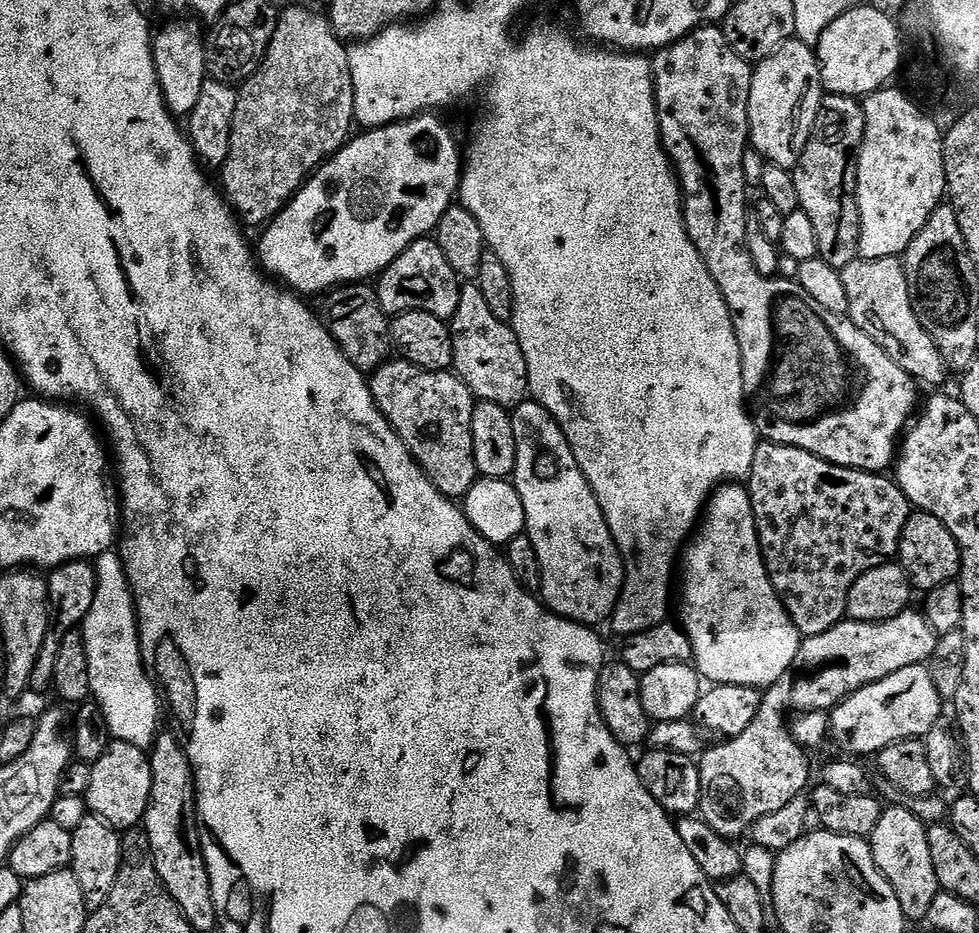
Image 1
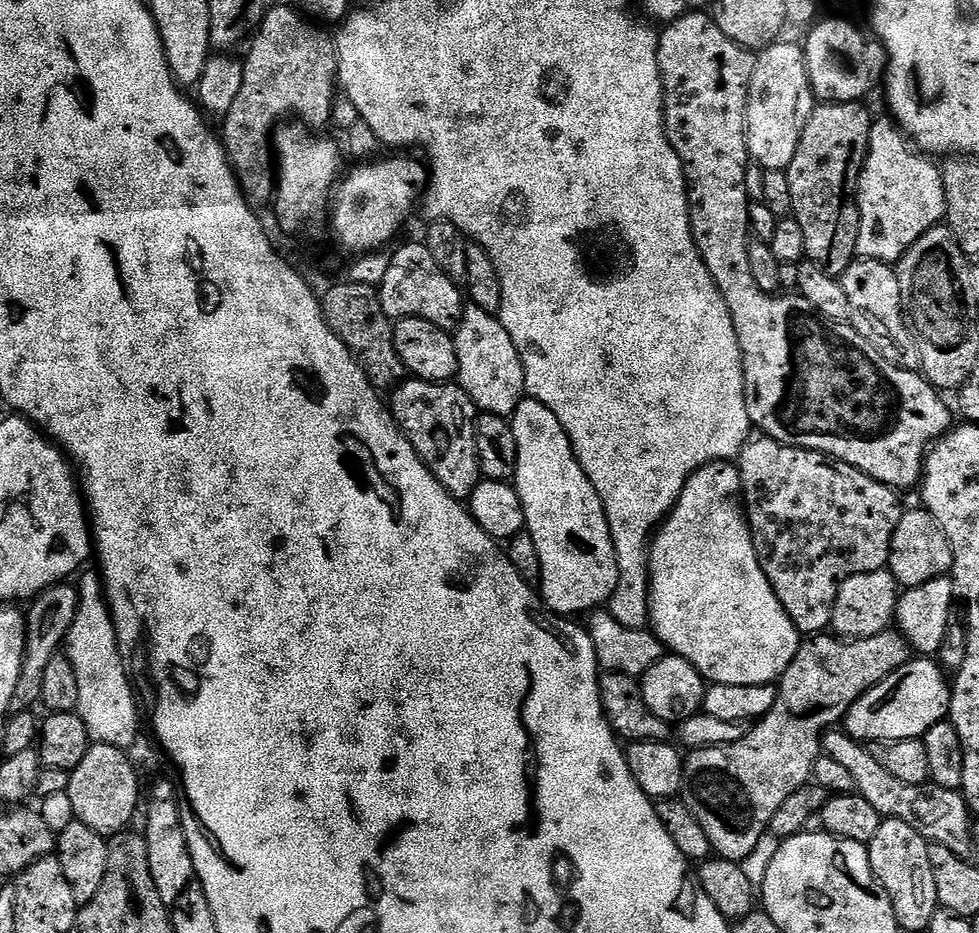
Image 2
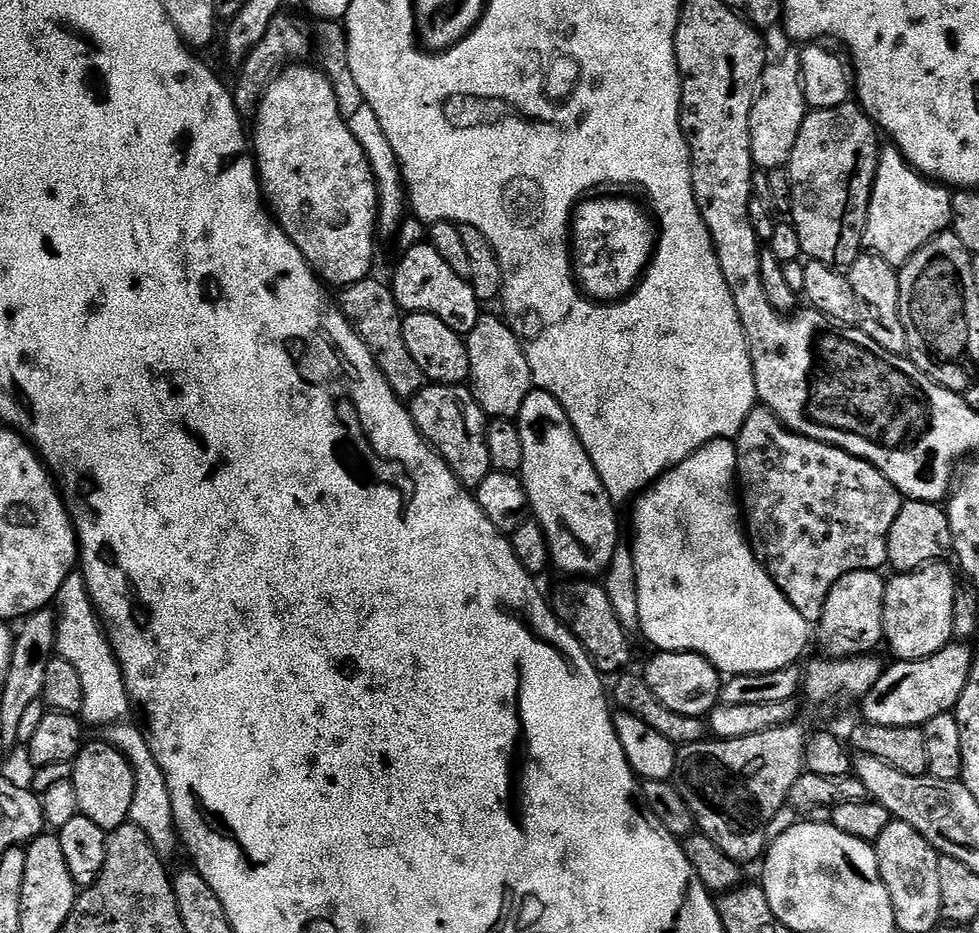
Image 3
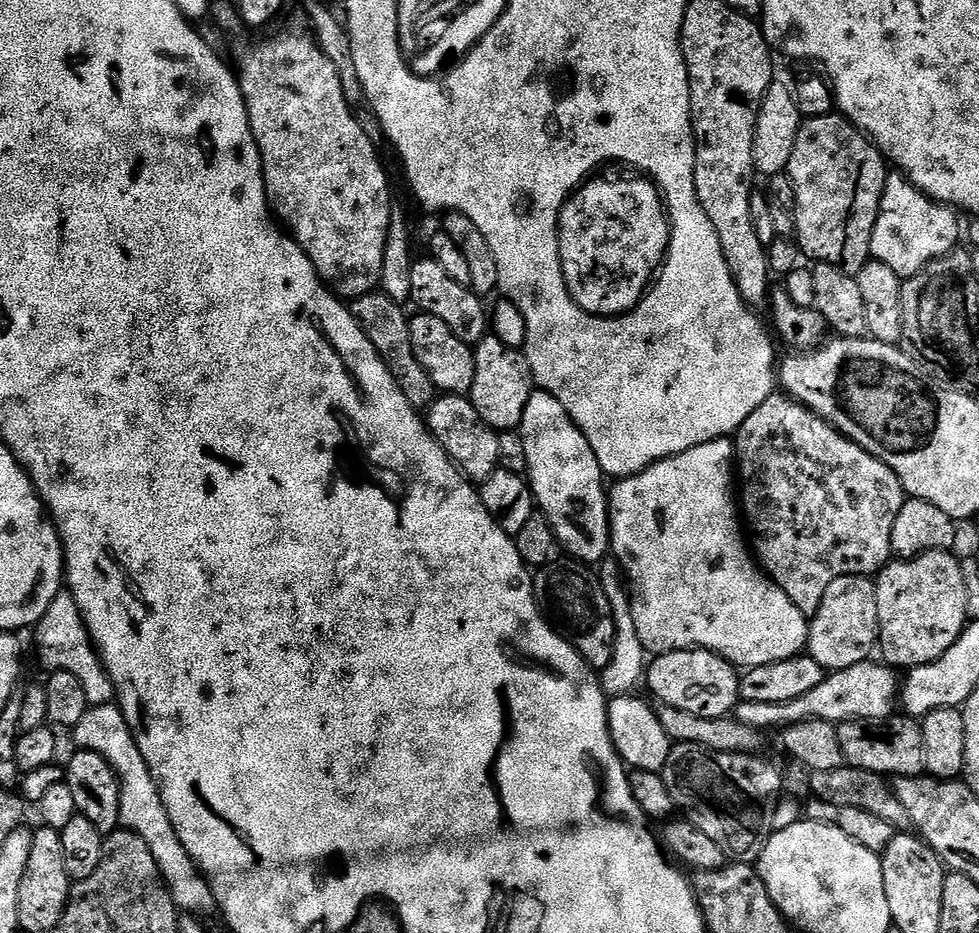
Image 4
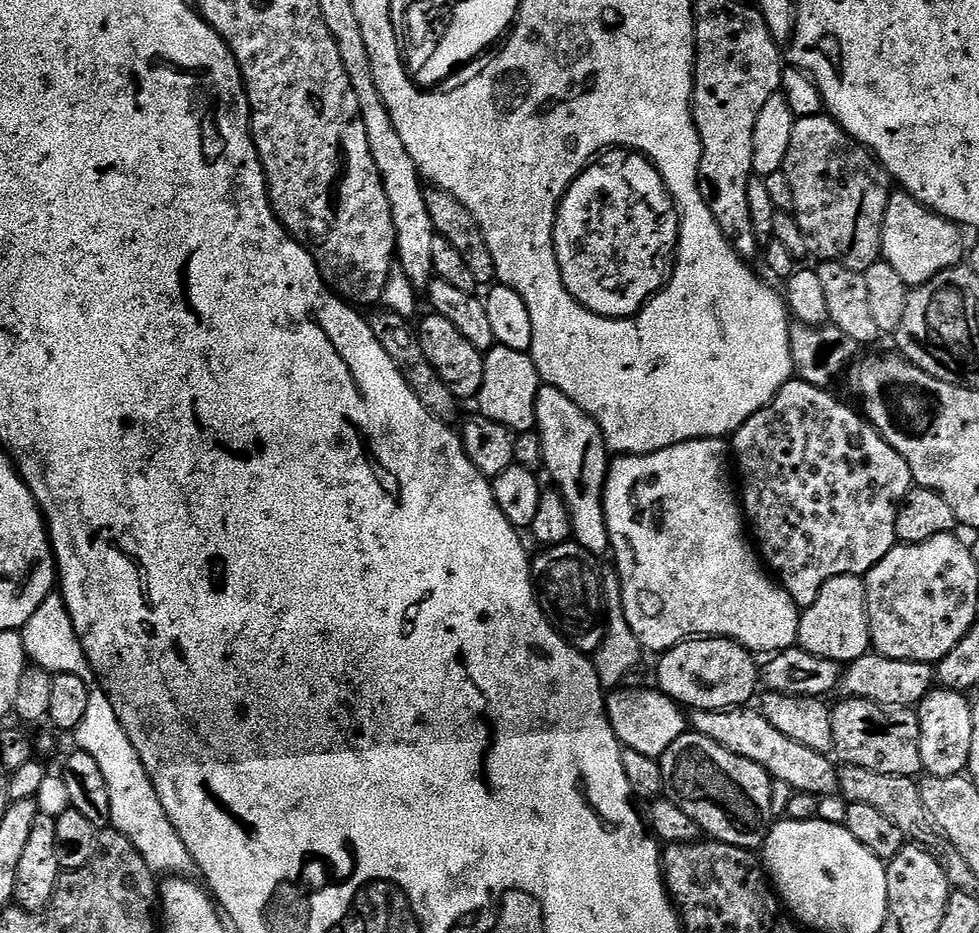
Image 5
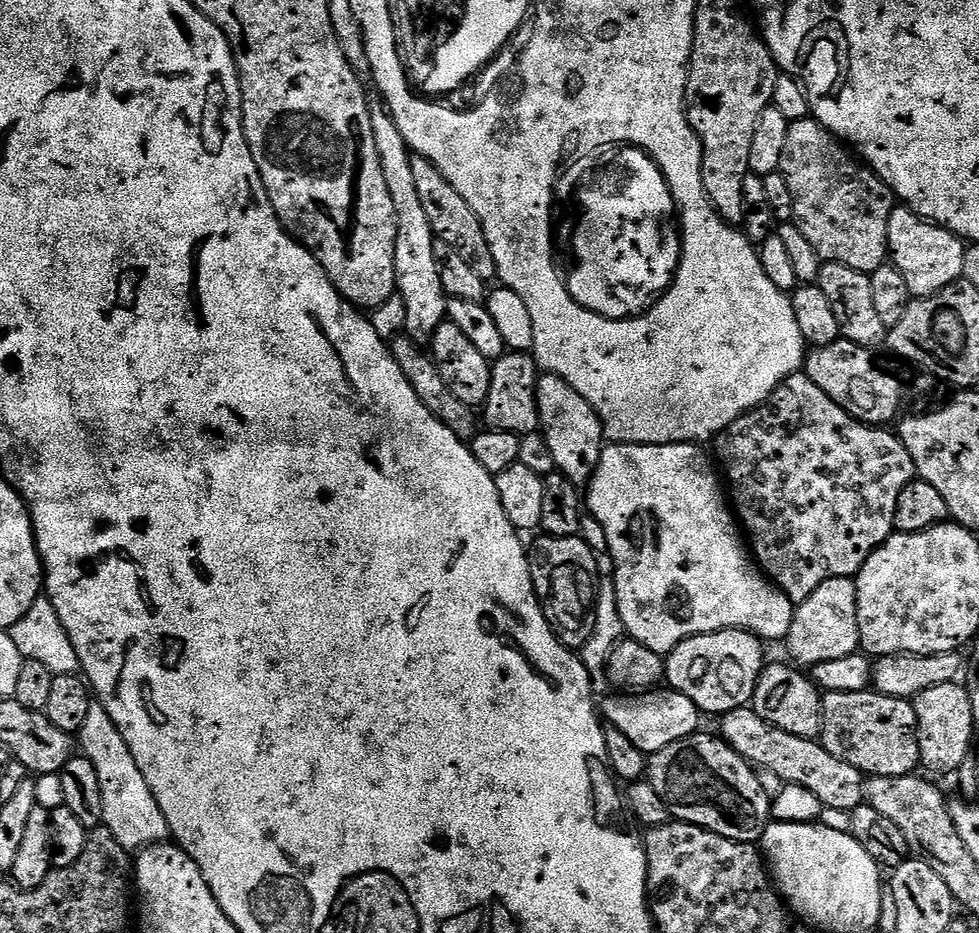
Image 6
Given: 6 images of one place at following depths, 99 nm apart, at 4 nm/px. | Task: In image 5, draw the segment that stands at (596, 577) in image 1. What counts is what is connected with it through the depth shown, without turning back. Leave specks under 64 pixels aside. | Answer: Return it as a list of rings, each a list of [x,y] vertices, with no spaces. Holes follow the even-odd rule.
[[[541,387],[536,399],[536,426],[535,431],[542,442],[542,454],[544,455],[544,468],[552,475],[551,483],[562,494],[566,506],[570,510],[572,519],[572,534],[575,543],[581,544],[586,551],[593,556],[603,557],[603,552],[609,551],[608,527],[604,521],[604,481],[608,479],[608,465],[610,453],[600,428],[588,417],[577,404],[570,402],[566,394],[562,394],[557,388]]]

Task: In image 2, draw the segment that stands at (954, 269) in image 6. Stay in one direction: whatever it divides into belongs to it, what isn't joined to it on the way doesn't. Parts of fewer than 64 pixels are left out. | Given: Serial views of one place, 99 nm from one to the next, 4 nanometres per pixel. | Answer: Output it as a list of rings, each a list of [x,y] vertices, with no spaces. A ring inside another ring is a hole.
[[[877,119],[872,125],[872,133],[870,134],[870,142],[868,143],[868,157],[864,160],[864,168],[860,172],[860,187],[856,190],[856,201],[860,207],[860,229],[858,230],[858,242],[856,243],[857,253],[866,260],[882,260],[885,262],[898,262],[910,250],[910,246],[914,246],[914,242],[918,242],[918,238],[922,238],[922,234],[926,234],[932,228],[937,227],[948,215],[948,202],[946,200],[946,190],[944,189],[944,174],[939,163],[935,164],[931,155],[925,154],[921,149],[917,148],[915,143],[910,139],[904,129],[896,122],[895,119],[888,120]]]

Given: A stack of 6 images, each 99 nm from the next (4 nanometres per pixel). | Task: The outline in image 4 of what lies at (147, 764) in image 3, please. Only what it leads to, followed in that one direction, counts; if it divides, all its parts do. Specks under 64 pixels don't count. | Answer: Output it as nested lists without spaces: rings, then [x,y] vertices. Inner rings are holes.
[[[115,703],[93,704],[88,707],[86,714],[82,714],[82,722],[71,729],[70,736],[76,739],[77,749],[102,754],[102,758],[106,758],[114,770],[120,783],[120,823],[127,831],[138,834],[146,846],[150,846],[150,854],[158,864],[177,909],[184,914],[215,913],[218,905],[212,887],[200,873],[194,858],[186,854],[186,846],[182,846],[178,834],[174,834],[170,814],[166,814],[166,806],[150,774],[150,766],[146,766],[146,758],[142,758],[142,750],[138,750],[138,742],[133,738],[122,710]]]

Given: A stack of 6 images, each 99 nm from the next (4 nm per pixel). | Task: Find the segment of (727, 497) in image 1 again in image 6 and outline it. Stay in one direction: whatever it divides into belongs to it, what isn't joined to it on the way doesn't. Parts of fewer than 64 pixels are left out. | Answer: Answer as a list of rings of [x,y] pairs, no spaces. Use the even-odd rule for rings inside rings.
[[[612,442],[605,447],[592,479],[586,485],[587,511],[590,513],[591,519],[597,520],[602,526],[602,530],[606,530],[607,555],[612,556],[612,564],[616,567],[614,579],[618,598],[618,614],[624,623],[624,631],[631,639],[642,642],[642,646],[650,646],[650,650],[661,654],[673,652],[679,644],[684,640],[689,640],[692,636],[701,636],[707,632],[730,630],[731,628],[746,630],[750,634],[759,636],[764,642],[769,642],[768,640],[787,641],[794,606],[790,602],[790,598],[786,598],[782,589],[777,588],[760,571],[755,559],[750,555],[745,537],[742,535],[741,525],[726,499],[725,489],[724,492],[720,489],[721,477],[718,472],[718,477],[716,477],[716,472],[712,469],[711,462],[704,457],[702,449],[703,447],[695,444],[617,444]]]

